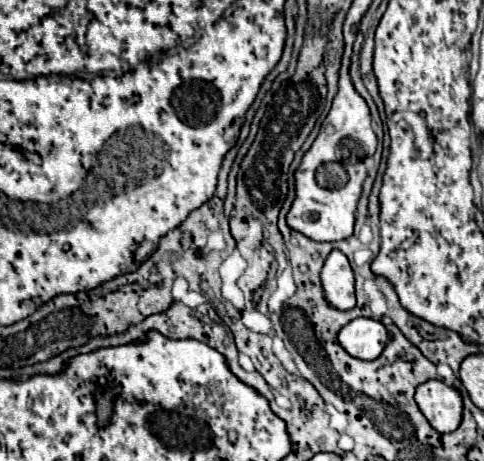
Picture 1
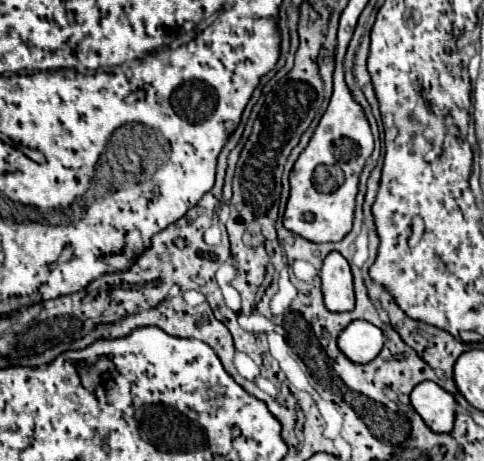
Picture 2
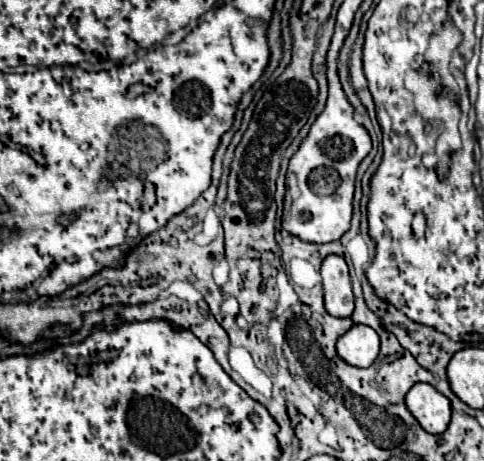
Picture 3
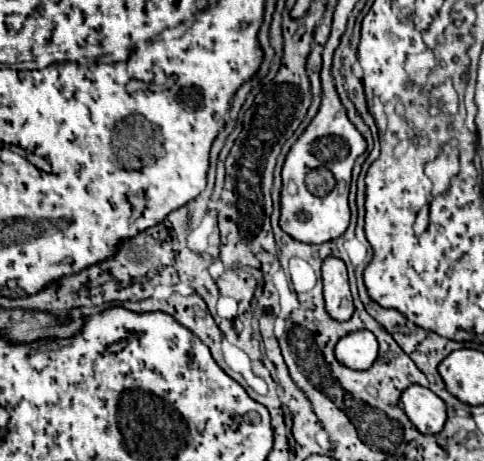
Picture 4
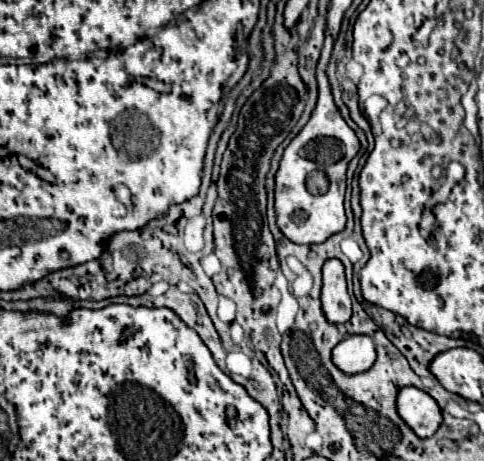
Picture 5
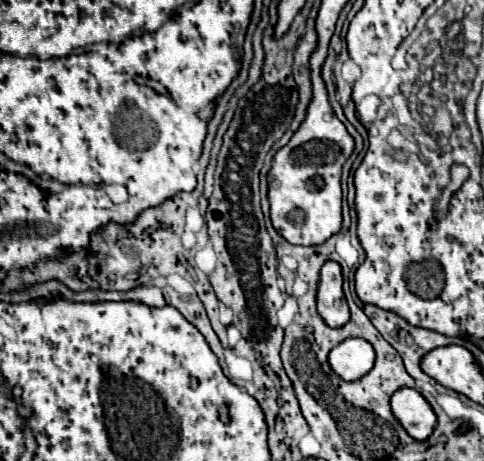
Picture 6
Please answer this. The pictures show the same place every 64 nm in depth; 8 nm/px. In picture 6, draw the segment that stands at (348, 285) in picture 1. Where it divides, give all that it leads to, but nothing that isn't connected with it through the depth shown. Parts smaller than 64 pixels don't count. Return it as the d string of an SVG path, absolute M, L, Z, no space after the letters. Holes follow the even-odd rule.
M326 262L318 280L318 314L330 328L342 328L350 320L350 310L342 292L342 270L336 262Z

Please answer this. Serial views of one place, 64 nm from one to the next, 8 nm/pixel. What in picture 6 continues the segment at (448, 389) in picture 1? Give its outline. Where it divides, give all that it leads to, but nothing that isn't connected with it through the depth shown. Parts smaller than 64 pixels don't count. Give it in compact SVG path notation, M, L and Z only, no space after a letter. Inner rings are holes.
M396 390L390 398L390 408L394 418L414 440L426 440L432 434L436 426L436 414L418 390Z

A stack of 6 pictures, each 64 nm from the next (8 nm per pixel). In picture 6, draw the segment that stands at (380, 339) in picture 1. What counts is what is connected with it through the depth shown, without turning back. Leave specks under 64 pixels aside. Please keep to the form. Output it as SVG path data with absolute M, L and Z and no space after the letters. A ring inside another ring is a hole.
M348 338L332 348L328 356L330 368L338 374L338 378L346 382L354 382L368 374L374 366L374 348L360 338Z

